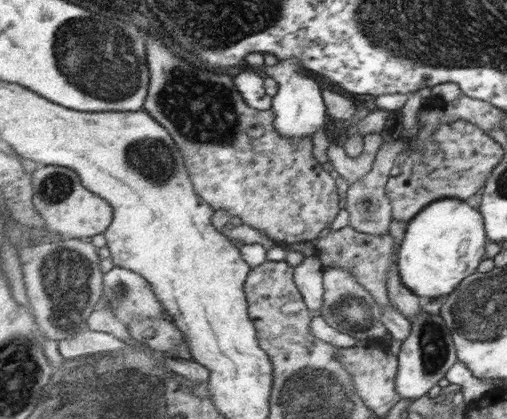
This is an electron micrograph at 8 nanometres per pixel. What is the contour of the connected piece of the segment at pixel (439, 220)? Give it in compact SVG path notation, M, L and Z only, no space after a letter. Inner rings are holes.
M441 199L425 207L410 223L399 250L399 266L405 284L424 301L453 294L481 266L491 241L486 217L463 199Z

